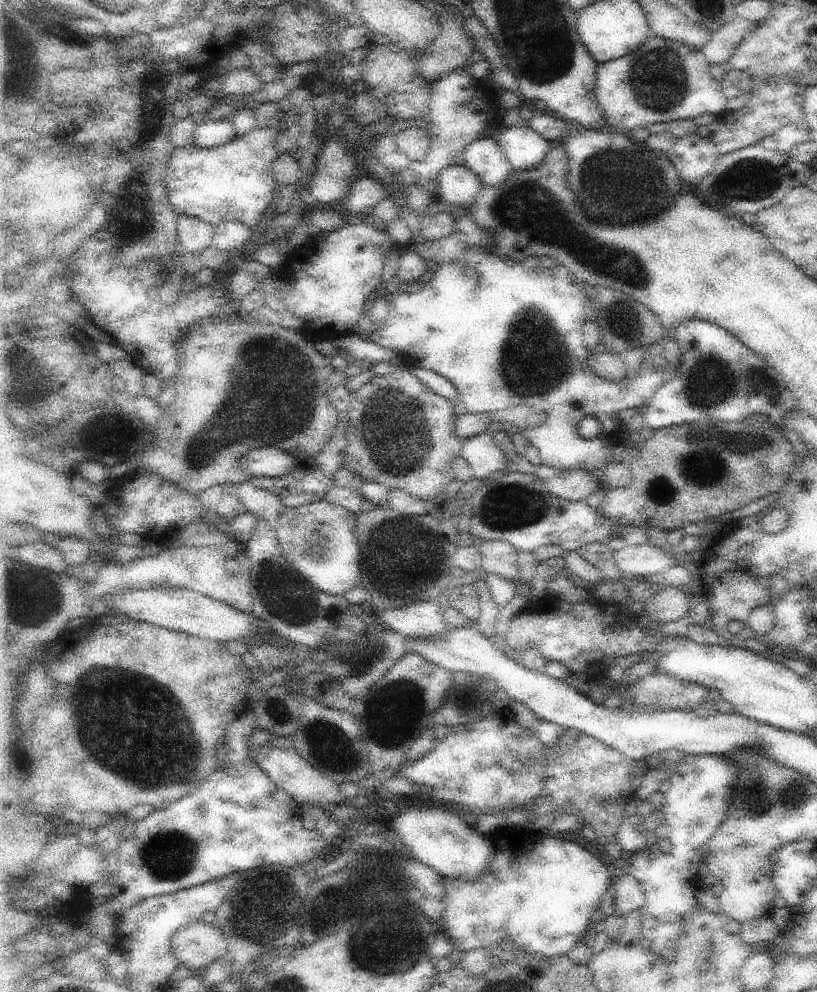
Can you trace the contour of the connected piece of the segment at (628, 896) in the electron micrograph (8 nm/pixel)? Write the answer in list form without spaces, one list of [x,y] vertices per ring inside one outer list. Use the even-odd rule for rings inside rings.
[[[628,871],[624,876],[612,885],[615,890],[614,910],[620,916],[625,917],[632,911],[638,910],[644,904],[645,894],[639,880],[634,878]]]

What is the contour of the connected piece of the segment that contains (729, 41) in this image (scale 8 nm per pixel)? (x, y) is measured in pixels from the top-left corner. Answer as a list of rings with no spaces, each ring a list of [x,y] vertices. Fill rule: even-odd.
[[[736,15],[734,20],[724,24],[701,48],[709,64],[718,63],[728,67],[729,60],[732,58],[736,47],[740,44],[741,38],[754,30],[757,24],[754,21],[742,18],[740,15]]]

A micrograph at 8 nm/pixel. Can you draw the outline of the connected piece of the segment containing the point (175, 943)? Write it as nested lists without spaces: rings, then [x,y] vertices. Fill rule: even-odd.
[[[202,920],[177,930],[170,945],[180,966],[187,966],[194,973],[208,969],[227,951],[227,940],[222,931]]]

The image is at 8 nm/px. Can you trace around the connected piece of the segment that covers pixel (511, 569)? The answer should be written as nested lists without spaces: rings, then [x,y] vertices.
[[[498,539],[477,544],[483,560],[482,571],[496,573],[510,580],[521,581],[517,563],[518,553],[510,542]]]

